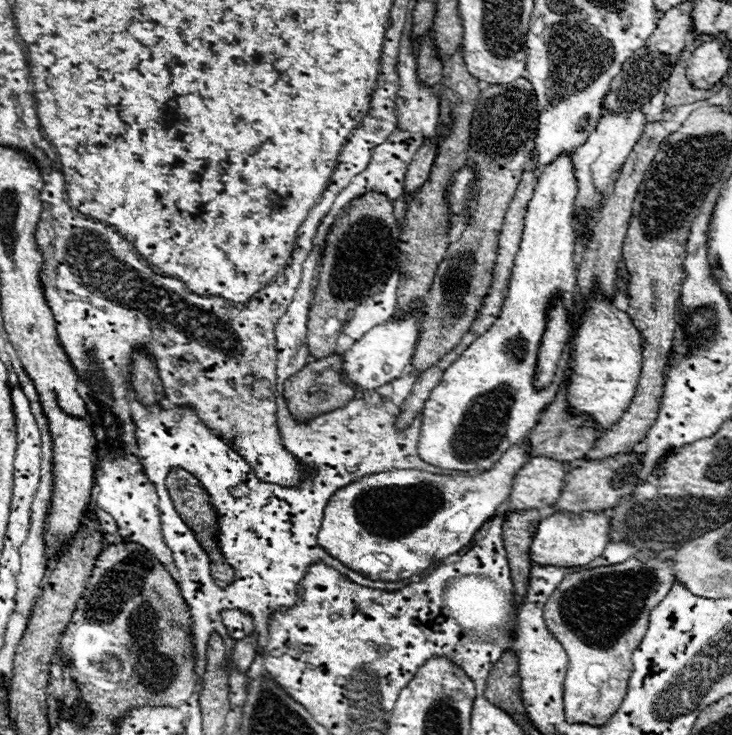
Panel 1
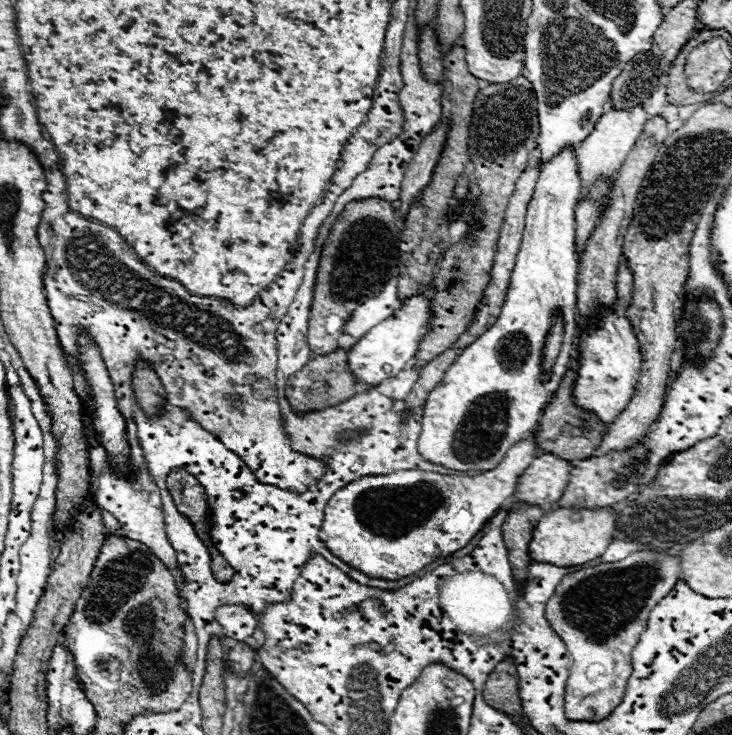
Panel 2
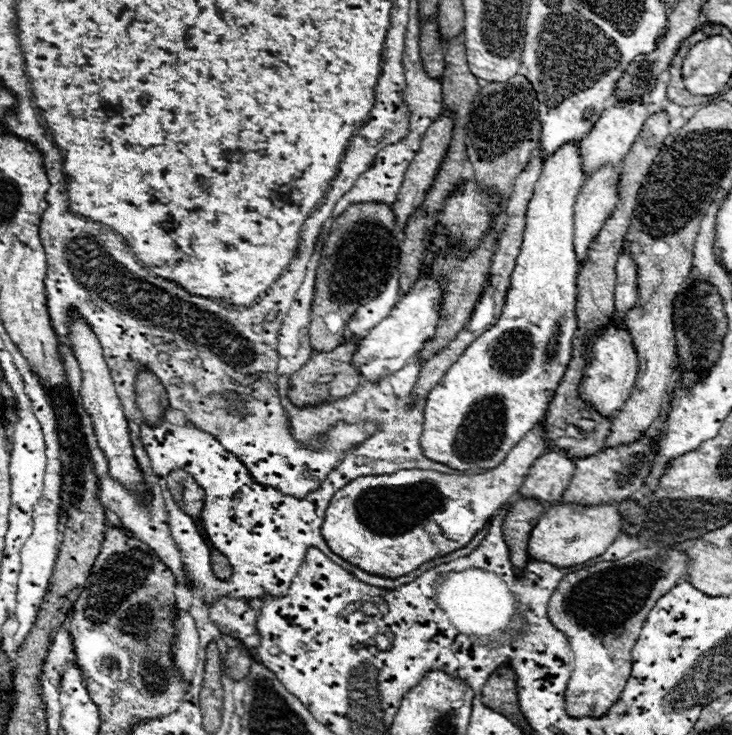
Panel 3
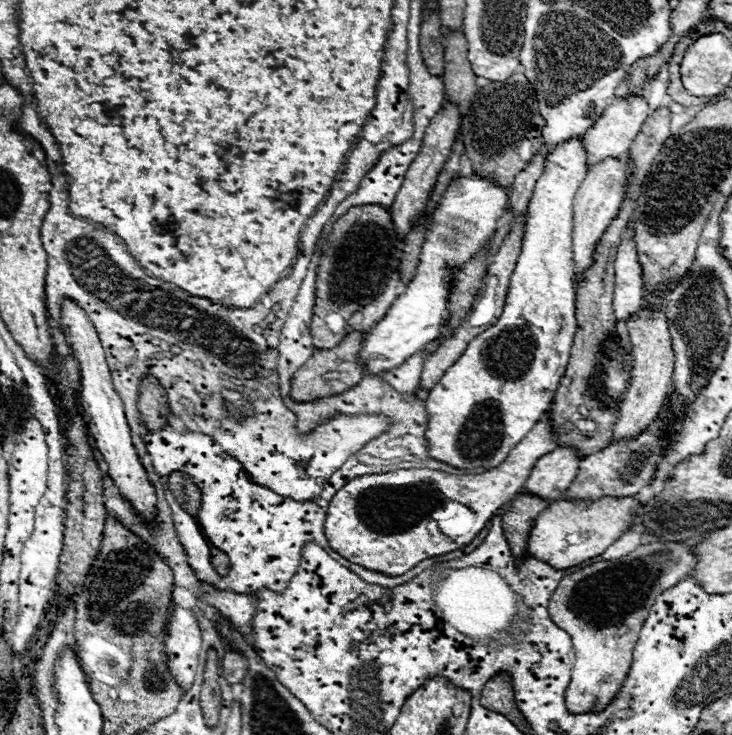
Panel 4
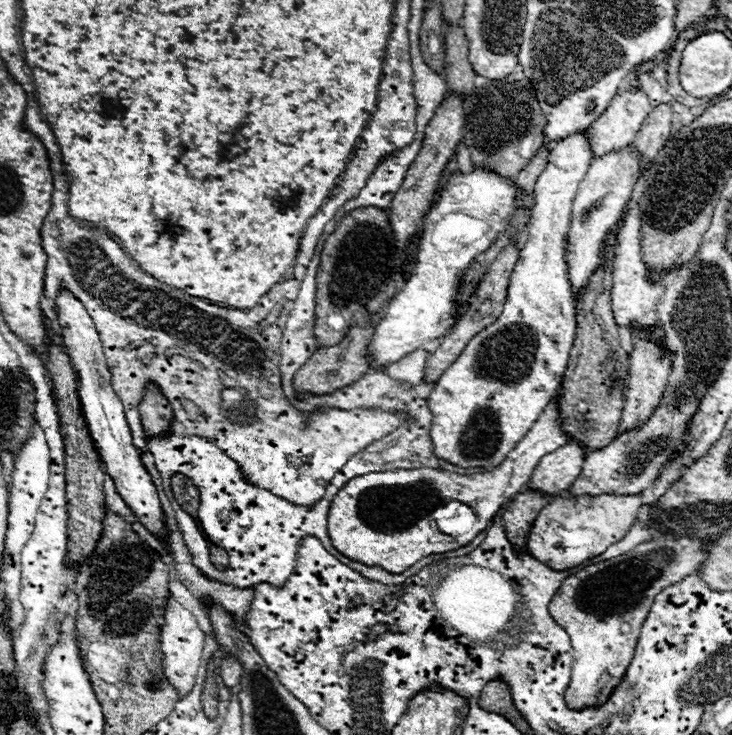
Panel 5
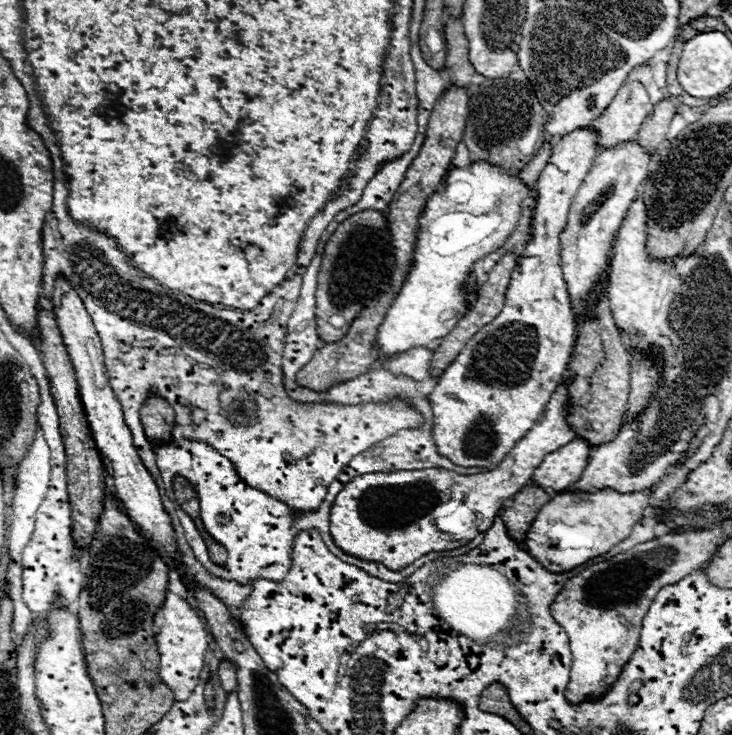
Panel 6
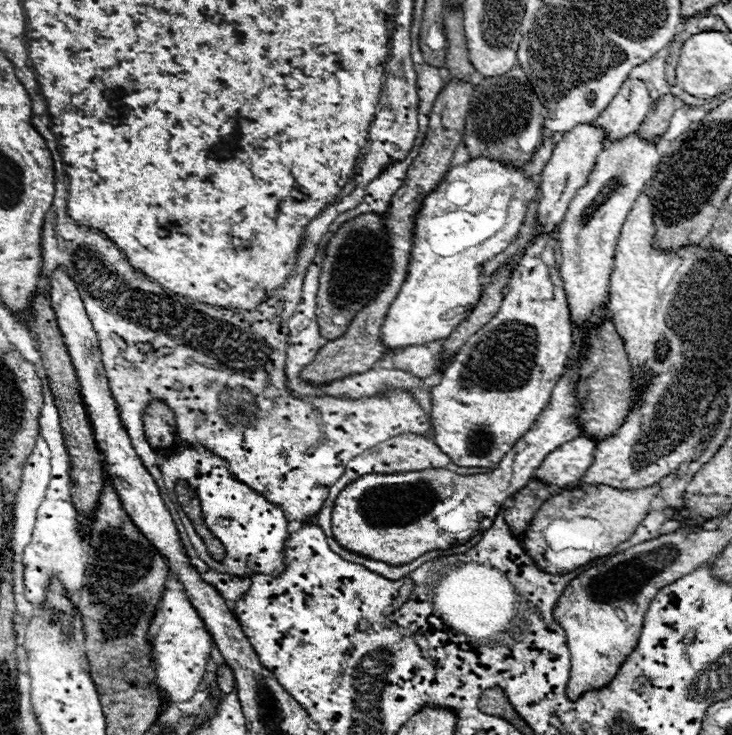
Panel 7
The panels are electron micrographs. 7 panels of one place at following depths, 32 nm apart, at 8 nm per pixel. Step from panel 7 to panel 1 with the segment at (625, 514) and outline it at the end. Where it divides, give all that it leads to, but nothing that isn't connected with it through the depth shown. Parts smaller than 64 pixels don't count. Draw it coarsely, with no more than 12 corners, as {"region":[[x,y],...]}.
{"region":[[552,514],[530,546],[540,566],[576,568],[602,554],[610,514]]}

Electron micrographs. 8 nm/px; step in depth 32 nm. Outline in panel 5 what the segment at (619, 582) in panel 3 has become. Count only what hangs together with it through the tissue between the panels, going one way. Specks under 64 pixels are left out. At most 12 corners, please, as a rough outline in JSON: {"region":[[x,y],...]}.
{"region":[[658,538],[586,566],[548,610],[572,638],[570,710],[602,706],[664,588],[704,560]]}

